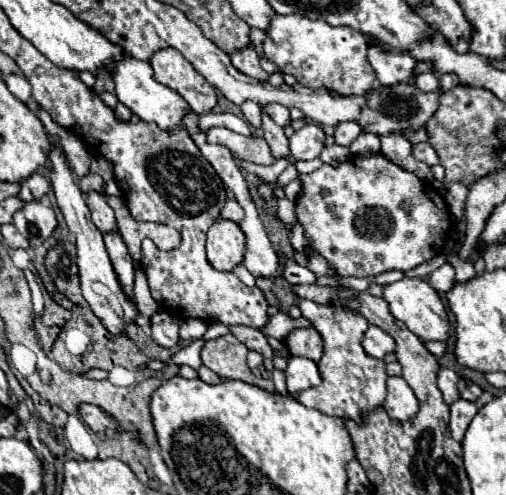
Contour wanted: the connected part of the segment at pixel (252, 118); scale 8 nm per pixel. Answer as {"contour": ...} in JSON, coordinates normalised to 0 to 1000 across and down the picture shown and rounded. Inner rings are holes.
{"contour":[[[488,202],[488,206],[476,210],[476,226],[480,226],[480,234],[492,251],[500,251],[504,259],[516,255],[516,218],[512,218],[512,210]]]}

